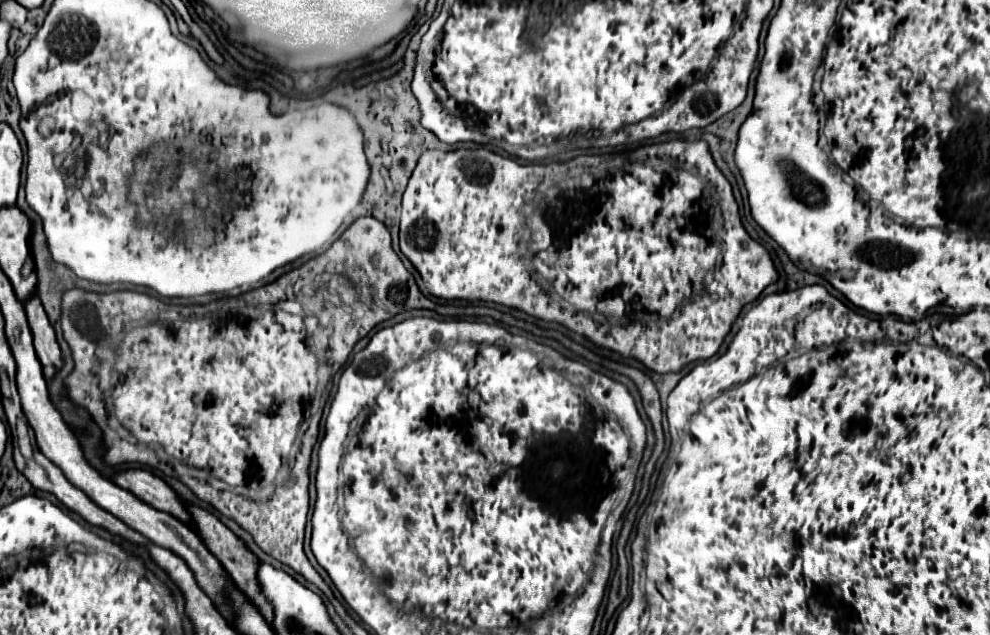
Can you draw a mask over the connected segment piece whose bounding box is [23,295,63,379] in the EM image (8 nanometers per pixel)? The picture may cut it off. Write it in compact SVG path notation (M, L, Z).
M37 295L29 297L23 305L25 305L29 327L31 327L31 333L33 333L37 357L41 359L45 377L51 379L55 375L55 371L61 369L61 365L63 365L61 349L59 349L57 339L55 339L55 331L53 331L49 319L47 319L45 309L41 307L41 301L37 299Z

